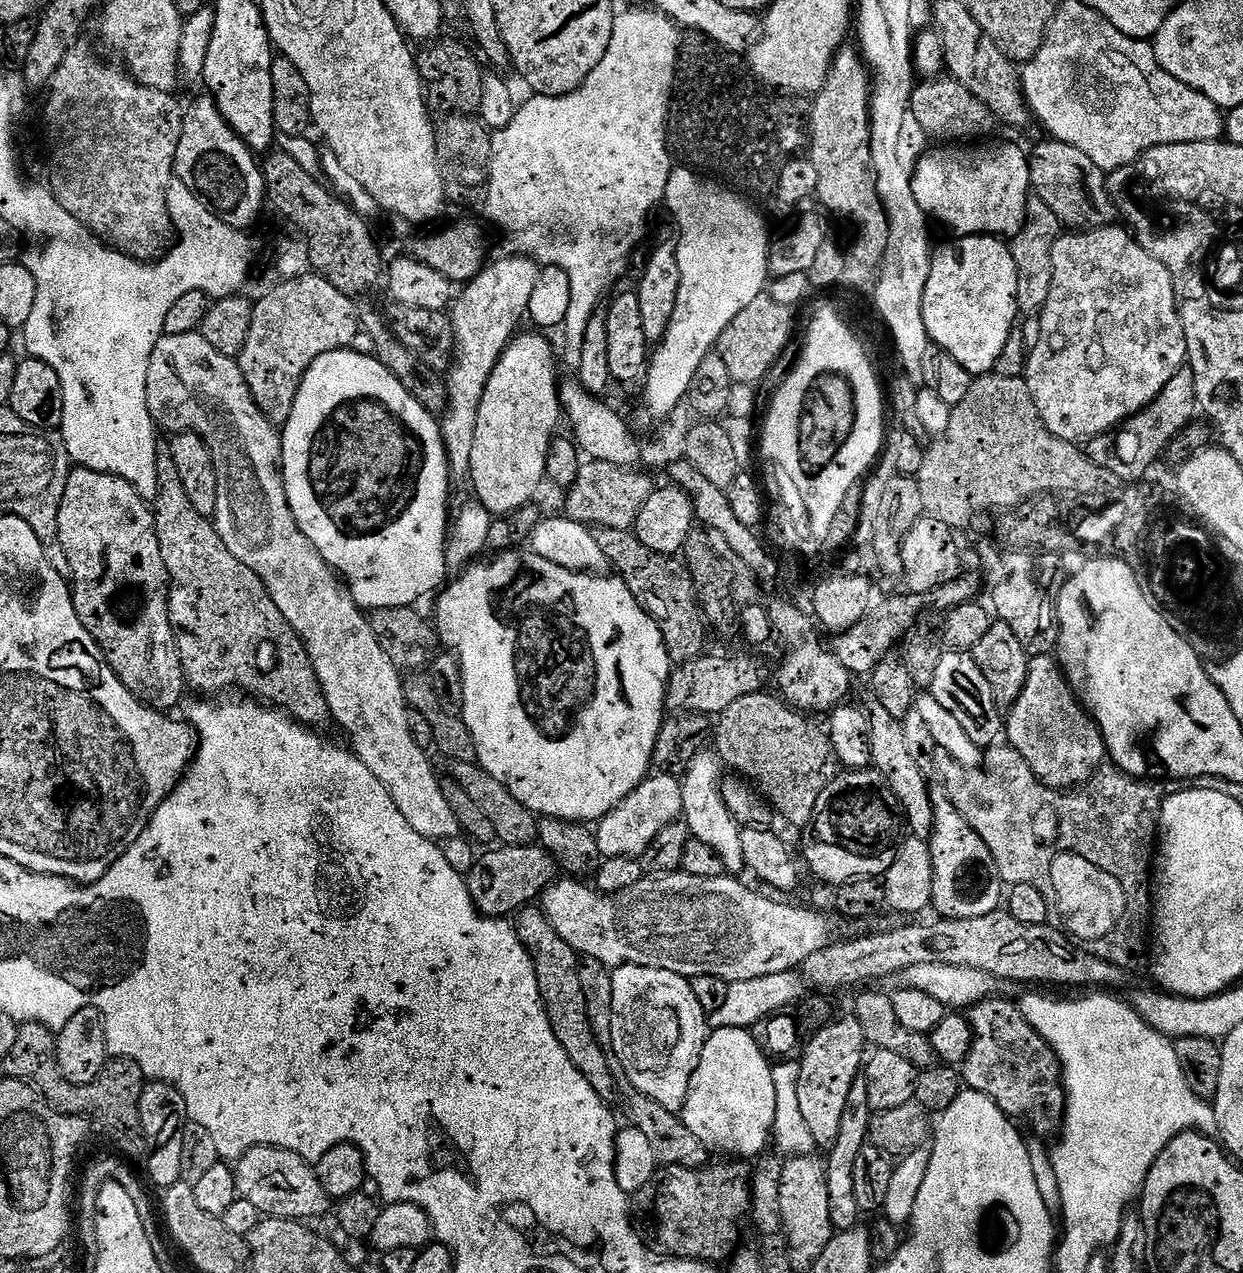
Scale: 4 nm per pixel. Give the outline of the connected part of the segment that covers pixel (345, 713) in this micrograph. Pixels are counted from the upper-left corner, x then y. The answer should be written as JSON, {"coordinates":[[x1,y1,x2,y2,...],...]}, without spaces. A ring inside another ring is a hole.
{"coordinates":[[199,331,190,334,178,334,177,336,163,335,154,346,154,354,150,358,150,370,146,374,146,402,157,429,169,428,169,433,172,434,193,432,203,438,204,445,210,450,210,458,216,475,216,515,214,523,218,534,222,538,222,542,226,542,226,550,230,550,230,554,234,554,234,558,238,558,238,562,242,562,242,566,250,566,250,570,254,570,254,574,258,574,258,578,262,578,270,598,274,598,274,606,278,606,278,610,282,610,282,618,286,618,286,622,290,622,290,626,294,626,294,630,302,638,302,642,310,654,314,674,318,674,322,694,326,694,329,717,333,721,337,720,340,723,341,730,352,739,352,744,350,743,351,751,355,752,356,757,366,766,370,766,370,774,374,774,374,778,378,778,378,782,382,782,382,786,386,786,386,790,390,790,390,798,394,798,394,806,398,806,398,810,402,810,406,822,410,822,410,826,414,826,414,830,418,830,418,834,422,834,428,840,435,841,461,835,462,825,457,822,454,810,450,810,450,802,446,802,444,791,440,785,441,777,436,776,435,770,432,769,432,764,428,761,429,753,419,748,410,732,407,722,409,707,408,700,404,697,404,680,402,679,401,669,396,668,394,662,390,662,386,650,382,650,382,646,374,634,369,617,356,605,352,593,348,591,343,579,324,561,322,554,318,554,318,550,310,542,310,538,306,538,306,534,302,534,302,530,290,510,290,502,286,498,286,486,284,485,282,446,280,445,281,433,278,431,277,425,273,424,267,414,258,406,258,402,254,402,254,398,250,394,250,386,242,374,239,363,233,357,214,350,214,346,210,346,210,342,206,342,206,338,202,338]]}

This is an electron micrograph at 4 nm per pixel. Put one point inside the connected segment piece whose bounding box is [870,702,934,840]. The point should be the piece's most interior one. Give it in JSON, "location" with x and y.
{"location":[890,756]}

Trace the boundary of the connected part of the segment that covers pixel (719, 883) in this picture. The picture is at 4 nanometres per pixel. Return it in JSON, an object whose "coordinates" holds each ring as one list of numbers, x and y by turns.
{"coordinates":[[665,872,663,874,652,874,640,880,634,886,623,888,620,892,605,894,597,890,591,883,585,882,580,878,560,878,548,885,542,893,542,910,558,930,558,938,570,942,570,946,577,954,583,954,602,962,610,969,618,969,627,964,634,966,646,966,647,968,657,968,658,970,670,970,679,976,713,976,722,978,729,982,734,980,753,980,754,978,766,978,770,974,782,974,799,969,810,958,810,954,818,954,820,950,833,943,834,937,831,936,832,924,820,912,811,912,808,908,795,908,792,904,779,904,776,900,771,900,768,896,759,896,752,888,747,888,744,884,739,884,739,879,725,874,718,878,694,878,694,874,685,872]]}

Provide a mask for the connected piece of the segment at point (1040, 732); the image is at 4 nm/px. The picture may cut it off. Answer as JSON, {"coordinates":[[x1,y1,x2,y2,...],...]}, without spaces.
{"coordinates":[[1052,654,1029,659,1026,686,1022,686,1018,702,1006,712,1006,740,1026,758,1039,780,1057,790,1079,789,1100,771,1106,760,1100,727,1084,711,1059,659]]}

